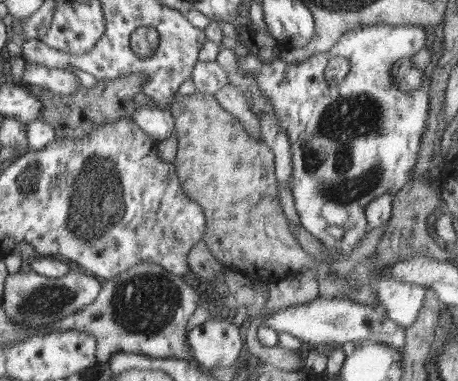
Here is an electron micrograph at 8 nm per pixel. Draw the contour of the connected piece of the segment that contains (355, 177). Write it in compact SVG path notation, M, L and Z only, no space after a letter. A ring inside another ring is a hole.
M373 24L348 30L329 50L301 63L285 62L281 57L267 64L251 55L237 58L243 76L253 76L258 80L261 90L274 106L276 119L289 135L293 163L289 186L295 198L300 224L322 244L332 246L342 254L350 254L368 233L365 208L369 203L384 194L394 197L414 178L412 172L430 115L429 91L424 89L406 93L398 89L389 71L393 63L417 54L425 47L425 42L427 30L423 25ZM331 58L345 58L349 62L349 72L339 84L333 86L325 76Z

